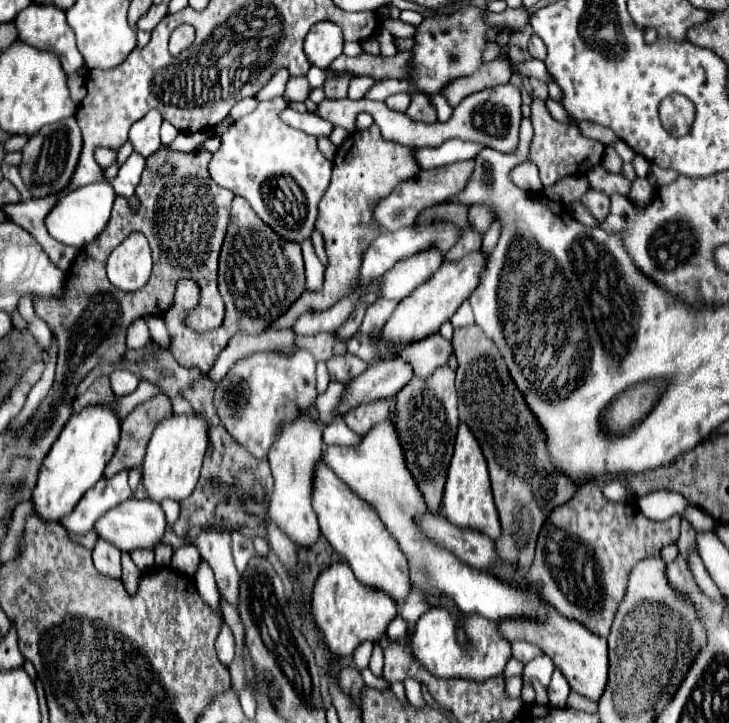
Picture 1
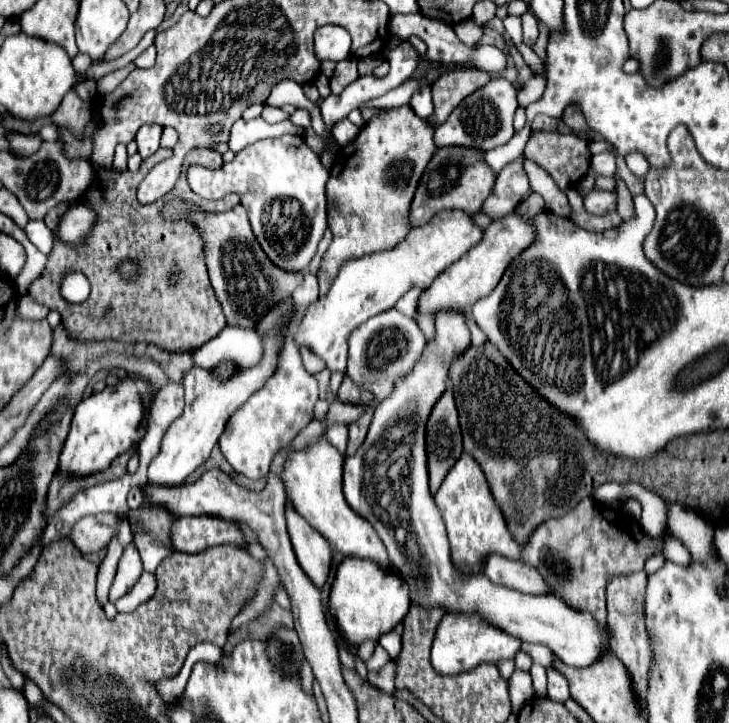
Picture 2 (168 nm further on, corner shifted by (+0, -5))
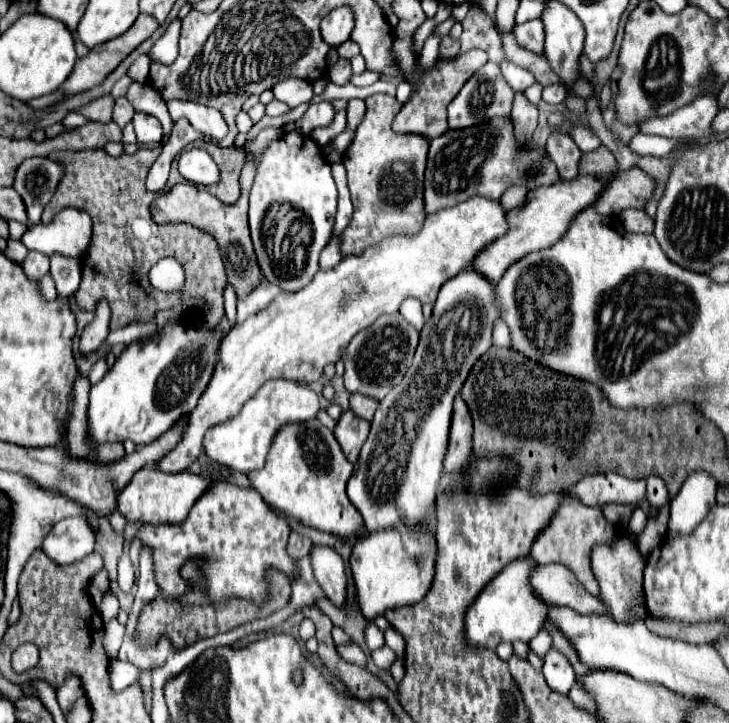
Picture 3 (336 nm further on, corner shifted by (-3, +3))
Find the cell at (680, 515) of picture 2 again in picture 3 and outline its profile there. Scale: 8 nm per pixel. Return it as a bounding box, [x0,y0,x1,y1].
[646,475,668,507]

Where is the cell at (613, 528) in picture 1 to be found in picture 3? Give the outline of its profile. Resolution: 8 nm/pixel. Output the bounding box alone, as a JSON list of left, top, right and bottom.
[530,499,618,595]

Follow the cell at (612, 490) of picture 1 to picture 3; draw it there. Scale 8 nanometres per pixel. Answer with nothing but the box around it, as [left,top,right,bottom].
[630,511,648,535]

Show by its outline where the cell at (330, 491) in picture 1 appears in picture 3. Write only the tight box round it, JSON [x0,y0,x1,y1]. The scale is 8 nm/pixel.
[248,419,362,537]

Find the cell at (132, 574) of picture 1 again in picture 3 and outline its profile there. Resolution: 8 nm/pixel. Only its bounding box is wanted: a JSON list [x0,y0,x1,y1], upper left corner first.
[102,619,124,661]

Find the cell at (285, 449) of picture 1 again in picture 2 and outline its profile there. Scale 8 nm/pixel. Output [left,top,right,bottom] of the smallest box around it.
[285,501,331,587]

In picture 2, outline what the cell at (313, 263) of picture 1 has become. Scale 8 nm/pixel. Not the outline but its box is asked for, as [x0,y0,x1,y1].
[300,347,326,375]

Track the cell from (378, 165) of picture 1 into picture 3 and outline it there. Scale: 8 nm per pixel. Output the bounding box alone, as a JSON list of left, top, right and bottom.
[342,95,428,255]

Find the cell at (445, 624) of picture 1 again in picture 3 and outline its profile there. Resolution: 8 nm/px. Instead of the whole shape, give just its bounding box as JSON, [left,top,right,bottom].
[466,557,548,649]

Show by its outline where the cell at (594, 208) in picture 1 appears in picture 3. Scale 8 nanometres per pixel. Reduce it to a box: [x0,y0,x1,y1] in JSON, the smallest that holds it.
[592,167,656,215]

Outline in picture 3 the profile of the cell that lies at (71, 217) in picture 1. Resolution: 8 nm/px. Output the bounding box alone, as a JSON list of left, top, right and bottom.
[50,255,82,297]

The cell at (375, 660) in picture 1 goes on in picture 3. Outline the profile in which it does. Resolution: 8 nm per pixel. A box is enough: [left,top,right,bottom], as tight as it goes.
[372,645,398,671]

